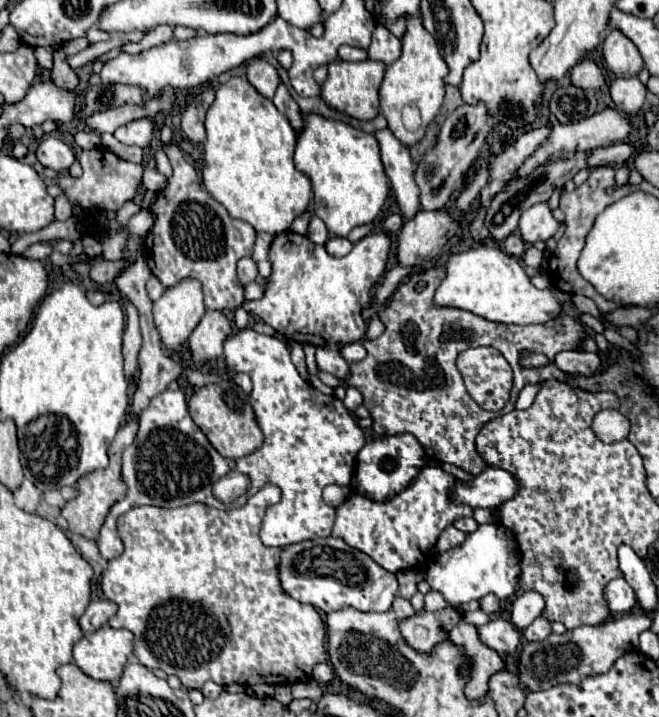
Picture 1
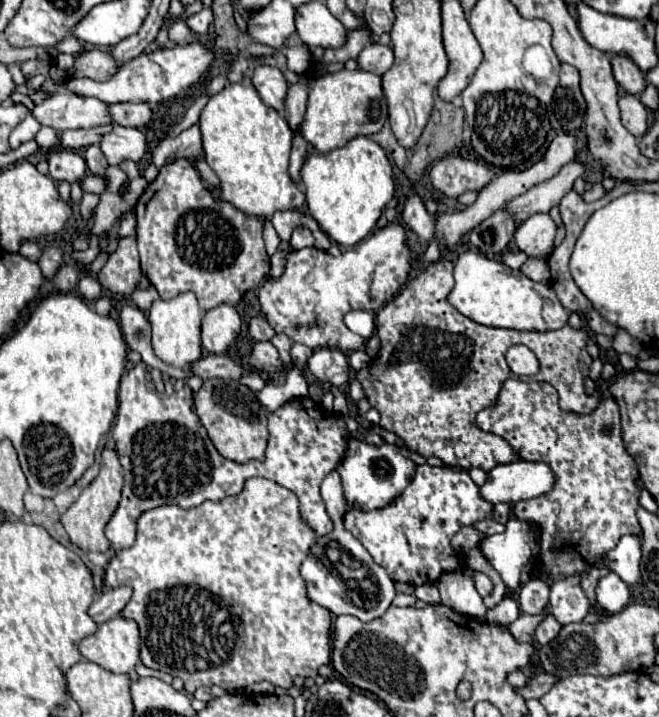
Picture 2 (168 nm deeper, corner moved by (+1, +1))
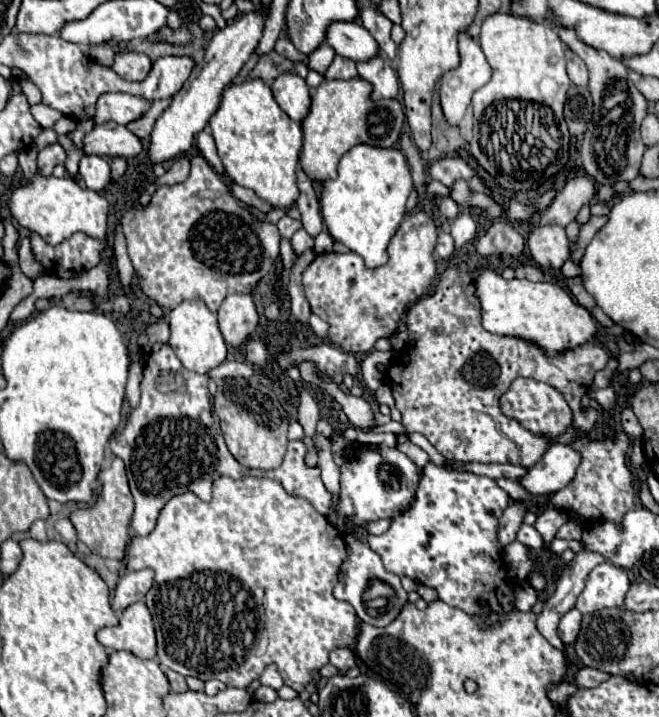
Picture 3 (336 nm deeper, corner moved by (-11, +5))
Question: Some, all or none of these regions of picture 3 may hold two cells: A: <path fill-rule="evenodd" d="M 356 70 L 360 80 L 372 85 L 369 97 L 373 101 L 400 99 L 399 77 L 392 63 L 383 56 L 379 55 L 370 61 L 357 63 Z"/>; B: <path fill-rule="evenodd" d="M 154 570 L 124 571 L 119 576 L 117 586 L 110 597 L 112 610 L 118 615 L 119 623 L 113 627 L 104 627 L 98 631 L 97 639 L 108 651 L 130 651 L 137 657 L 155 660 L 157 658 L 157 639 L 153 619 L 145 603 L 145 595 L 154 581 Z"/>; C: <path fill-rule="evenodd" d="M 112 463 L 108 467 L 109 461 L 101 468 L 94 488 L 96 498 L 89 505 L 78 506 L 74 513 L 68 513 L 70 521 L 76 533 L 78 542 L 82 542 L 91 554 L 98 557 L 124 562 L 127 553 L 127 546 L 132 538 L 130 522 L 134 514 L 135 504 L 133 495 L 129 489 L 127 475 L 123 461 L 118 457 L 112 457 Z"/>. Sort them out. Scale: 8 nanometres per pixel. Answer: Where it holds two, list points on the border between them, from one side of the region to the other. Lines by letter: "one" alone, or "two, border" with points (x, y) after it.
A: one
B: two, border (144, 600), (137, 600), (130, 604), (118, 615)
C: one

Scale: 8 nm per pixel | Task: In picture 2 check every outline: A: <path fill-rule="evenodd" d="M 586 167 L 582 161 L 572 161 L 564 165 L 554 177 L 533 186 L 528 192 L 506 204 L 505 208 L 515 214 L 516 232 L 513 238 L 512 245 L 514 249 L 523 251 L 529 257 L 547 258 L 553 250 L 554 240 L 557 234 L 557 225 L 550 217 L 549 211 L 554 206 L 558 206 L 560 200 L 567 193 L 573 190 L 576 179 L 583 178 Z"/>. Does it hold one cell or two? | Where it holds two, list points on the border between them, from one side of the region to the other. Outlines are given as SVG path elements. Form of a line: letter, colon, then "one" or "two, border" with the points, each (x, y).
A: two, border (548, 213), (533, 212), (516, 225)

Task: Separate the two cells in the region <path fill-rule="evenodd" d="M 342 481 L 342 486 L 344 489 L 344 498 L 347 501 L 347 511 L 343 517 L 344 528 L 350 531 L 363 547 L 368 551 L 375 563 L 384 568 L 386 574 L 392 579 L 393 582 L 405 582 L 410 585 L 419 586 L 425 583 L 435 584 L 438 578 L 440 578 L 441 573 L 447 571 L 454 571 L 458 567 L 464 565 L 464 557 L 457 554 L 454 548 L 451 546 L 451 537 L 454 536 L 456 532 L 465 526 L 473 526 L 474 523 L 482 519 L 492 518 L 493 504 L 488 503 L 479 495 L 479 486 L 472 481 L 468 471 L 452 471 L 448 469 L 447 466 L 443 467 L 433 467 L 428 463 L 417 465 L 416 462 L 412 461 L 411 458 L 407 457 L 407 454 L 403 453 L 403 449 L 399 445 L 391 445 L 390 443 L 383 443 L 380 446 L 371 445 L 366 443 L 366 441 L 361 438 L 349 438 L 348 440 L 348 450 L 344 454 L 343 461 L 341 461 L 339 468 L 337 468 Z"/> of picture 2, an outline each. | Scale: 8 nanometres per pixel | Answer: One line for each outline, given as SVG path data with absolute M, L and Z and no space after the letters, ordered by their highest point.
M349 438L348 450L337 468L348 508L373 511L385 507L399 497L411 483L416 467L416 462L407 457L399 445L385 442L376 446L366 443L361 438Z
M428 463L417 465L415 475L407 488L385 507L364 511L347 508L343 517L344 528L350 531L368 551L375 563L384 568L393 582L419 586L435 584L441 573L454 571L464 565L464 557L451 546L451 537L465 526L473 526L482 519L492 518L493 504L479 495L479 486L472 481L468 471L452 471L447 466L433 467Z

